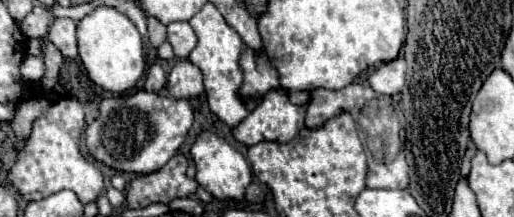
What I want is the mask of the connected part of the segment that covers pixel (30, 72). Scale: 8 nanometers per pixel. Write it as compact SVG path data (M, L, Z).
M27 55L23 59L23 65L19 69L19 77L21 81L27 81L27 83L35 83L43 77L45 73L45 65L43 65L43 59L41 57L33 57L33 55Z

